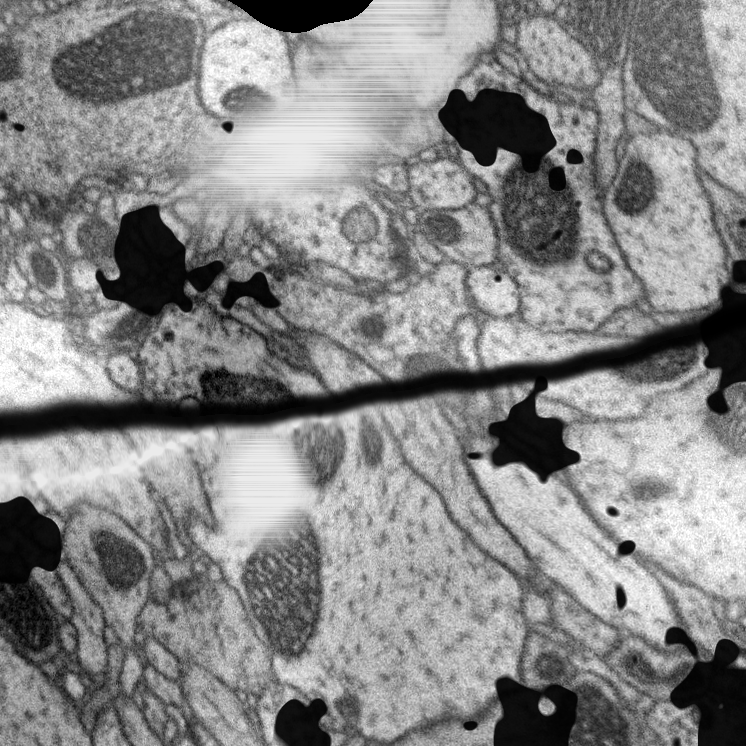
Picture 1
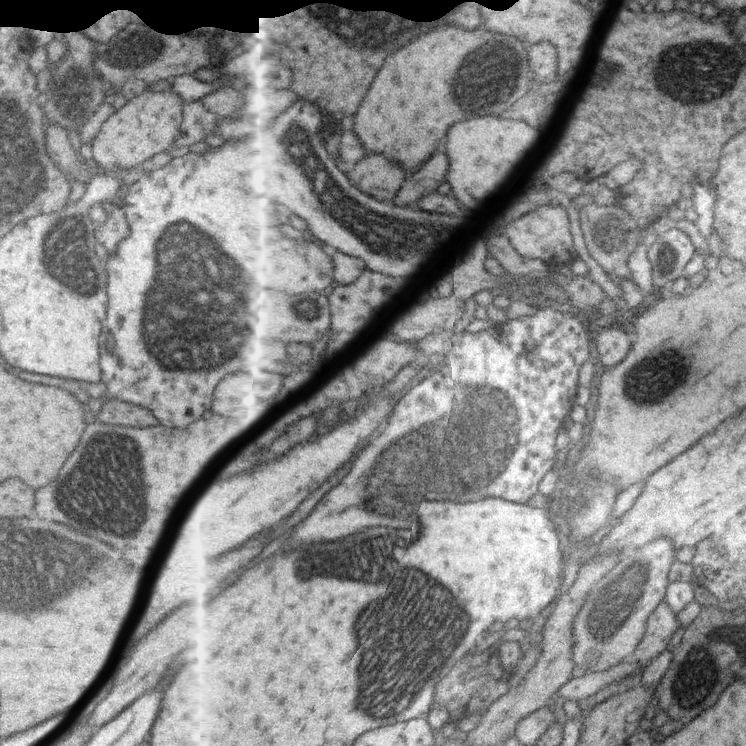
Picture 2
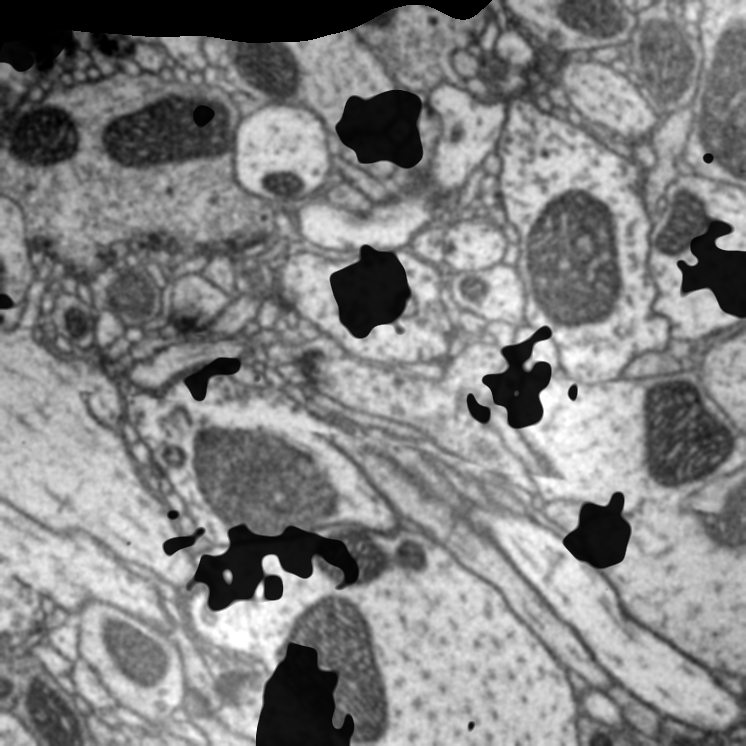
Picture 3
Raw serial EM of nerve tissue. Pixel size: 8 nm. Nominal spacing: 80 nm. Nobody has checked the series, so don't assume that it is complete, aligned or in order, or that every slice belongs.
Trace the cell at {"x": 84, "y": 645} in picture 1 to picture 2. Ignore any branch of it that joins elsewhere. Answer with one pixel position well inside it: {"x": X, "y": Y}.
{"x": 662, "y": 624}

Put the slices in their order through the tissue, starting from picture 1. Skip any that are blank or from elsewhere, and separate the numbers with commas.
1, 3, 2

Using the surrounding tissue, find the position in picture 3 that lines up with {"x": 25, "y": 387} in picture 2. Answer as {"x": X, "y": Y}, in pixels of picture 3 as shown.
{"x": 745, "y": 339}

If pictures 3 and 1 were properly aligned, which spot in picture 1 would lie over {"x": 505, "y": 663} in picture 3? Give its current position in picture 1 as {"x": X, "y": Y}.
{"x": 441, "y": 571}

